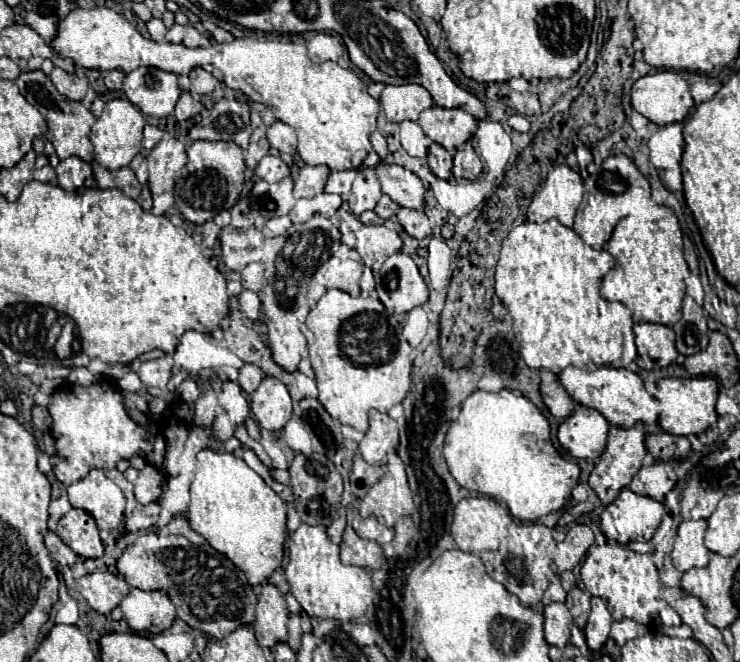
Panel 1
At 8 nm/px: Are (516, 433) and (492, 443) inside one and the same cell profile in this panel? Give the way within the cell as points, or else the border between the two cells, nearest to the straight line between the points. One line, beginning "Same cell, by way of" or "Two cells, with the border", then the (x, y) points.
Same cell, by way of (504, 441)

